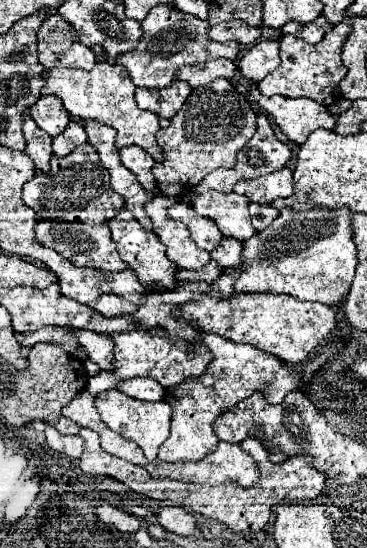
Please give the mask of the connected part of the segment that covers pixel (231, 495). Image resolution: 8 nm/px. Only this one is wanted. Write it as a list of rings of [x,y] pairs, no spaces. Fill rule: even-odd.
[[[81,428],[79,436],[85,440],[85,450],[79,460],[79,466],[85,474],[111,476],[111,478],[127,484],[135,492],[143,492],[145,496],[155,498],[155,500],[173,500],[173,502],[177,502],[177,506],[183,506],[189,512],[197,512],[207,518],[213,518],[213,520],[229,526],[235,532],[261,530],[267,524],[271,508],[275,504],[297,504],[303,500],[313,500],[323,492],[325,480],[327,480],[325,474],[321,474],[319,470],[313,470],[313,466],[309,466],[309,458],[297,456],[297,458],[289,458],[283,464],[269,462],[267,450],[263,448],[263,444],[257,438],[245,438],[245,442],[241,442],[241,448],[253,456],[253,460],[259,468],[257,486],[243,488],[243,486],[237,486],[237,482],[187,484],[187,482],[179,482],[179,480],[171,480],[171,478],[153,478],[153,476],[149,476],[149,472],[145,472],[145,468],[141,468],[137,464],[129,464],[127,460],[121,460],[117,456],[103,452],[99,448],[99,436],[93,430]]]

